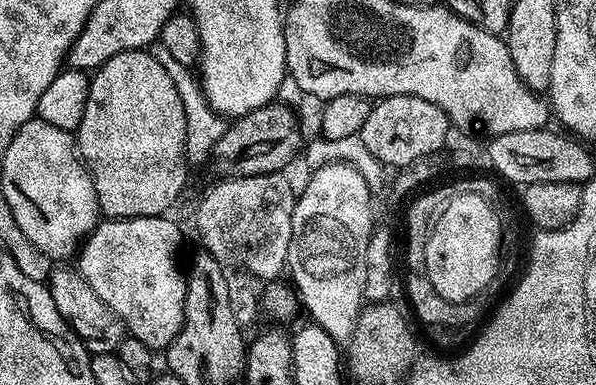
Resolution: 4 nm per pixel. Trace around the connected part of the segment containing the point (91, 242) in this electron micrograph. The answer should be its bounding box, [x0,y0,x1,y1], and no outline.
[77,215,187,349]

